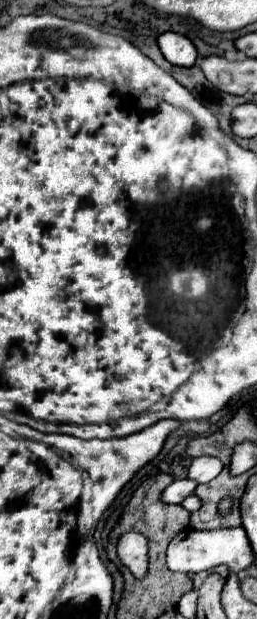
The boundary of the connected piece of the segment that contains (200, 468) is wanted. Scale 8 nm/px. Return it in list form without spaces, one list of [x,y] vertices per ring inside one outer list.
[[[197,457],[189,467],[189,479],[197,483],[209,483],[223,469],[223,463],[217,457]]]

